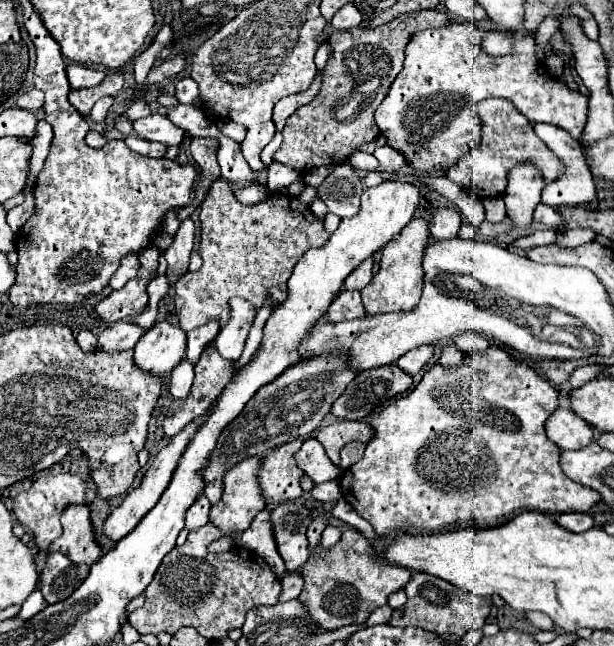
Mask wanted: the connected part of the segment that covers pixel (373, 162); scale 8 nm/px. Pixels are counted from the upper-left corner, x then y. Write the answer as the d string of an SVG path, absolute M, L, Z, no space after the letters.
M357 152L357 154L353 154L349 160L351 160L351 164L353 164L353 168L355 168L355 170L373 172L373 170L377 170L377 168L379 168L377 158L375 158L373 154L367 154L367 152Z

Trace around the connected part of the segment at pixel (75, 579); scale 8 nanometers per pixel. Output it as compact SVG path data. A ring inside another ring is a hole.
M49 552L47 564L41 572L41 594L47 604L55 604L65 600L79 584L87 578L89 566L69 562L63 552Z

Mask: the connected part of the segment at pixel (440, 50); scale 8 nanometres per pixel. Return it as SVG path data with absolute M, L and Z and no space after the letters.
M453 22L445 28L417 32L405 48L405 66L391 84L385 100L375 112L375 122L389 146L399 148L415 172L433 174L447 170L481 142L481 120L475 104L485 98L507 98L531 124L545 122L563 128L581 140L587 120L587 98L569 90L547 74L535 58L531 34L511 34L515 48L507 56L489 56L481 50L483 28Z

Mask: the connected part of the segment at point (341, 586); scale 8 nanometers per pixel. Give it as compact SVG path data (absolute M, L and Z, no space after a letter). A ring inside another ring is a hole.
M355 528L345 530L339 544L327 552L317 546L317 554L317 558L309 558L305 566L301 566L305 586L299 598L307 604L309 614L323 630L363 624L373 610L387 604L389 594L403 590L411 578L411 570L407 572L399 570L399 566L379 562L379 552Z

